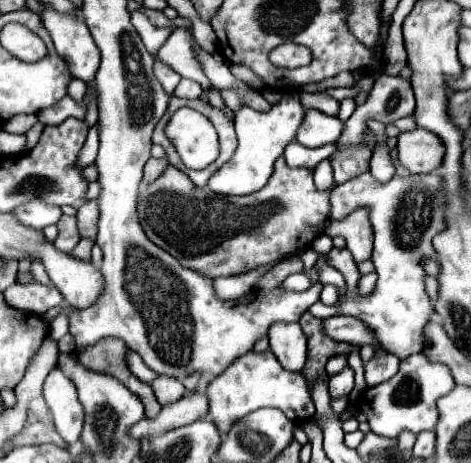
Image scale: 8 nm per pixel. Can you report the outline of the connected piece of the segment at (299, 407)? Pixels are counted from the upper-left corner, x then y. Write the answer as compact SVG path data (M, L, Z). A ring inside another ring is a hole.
M270 350L264 354L248 352L248 354L240 356L236 364L228 366L228 370L224 374L216 376L208 384L206 396L210 402L208 418L218 428L220 436L226 436L228 430L240 418L248 416L250 412L258 410L258 408L266 408L266 406L280 408L292 420L312 418L312 414L314 414L314 402L310 398L310 390L308 390L308 382L304 378L304 374L282 368Z

